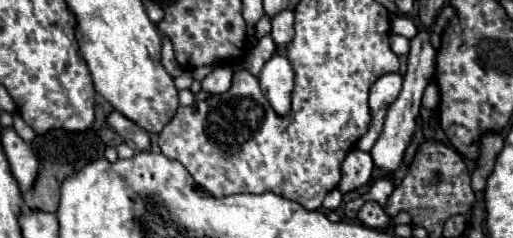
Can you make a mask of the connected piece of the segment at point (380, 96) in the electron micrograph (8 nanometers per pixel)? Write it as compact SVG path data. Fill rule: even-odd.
M387 74L387 76L381 76L373 86L371 86L371 92L369 92L369 106L371 106L371 126L367 130L365 136L359 138L357 142L357 148L359 150L365 150L369 152L375 144L375 140L379 138L379 132L383 130L383 116L385 116L385 110L389 108L389 104L393 104L401 92L401 84L403 84L403 76L401 74Z

